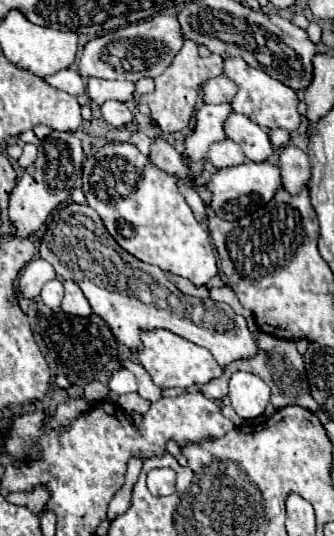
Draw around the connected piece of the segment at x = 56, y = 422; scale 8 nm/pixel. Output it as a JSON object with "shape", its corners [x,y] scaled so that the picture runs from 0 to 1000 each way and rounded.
{"shape":[[[246,741],[246,744],[204,744],[204,752],[180,756],[168,774],[144,785],[144,793],[132,793],[138,800],[204,800],[216,793],[216,785],[246,771],[246,767],[263,767],[269,756],[263,748]]]}

